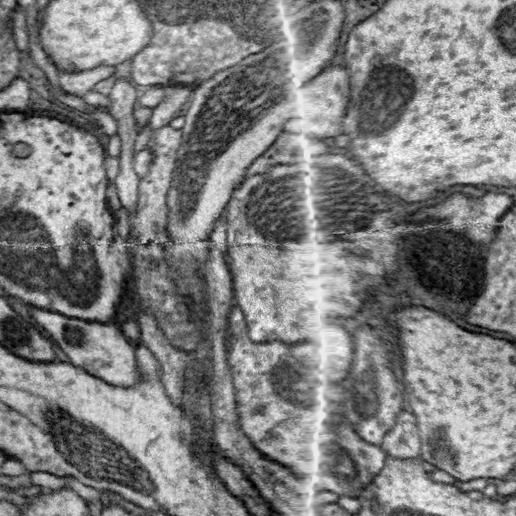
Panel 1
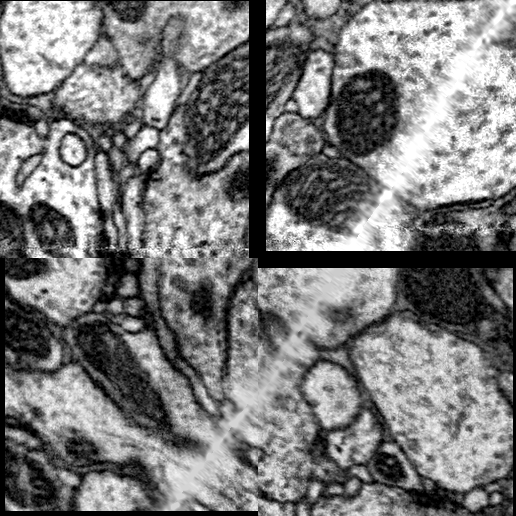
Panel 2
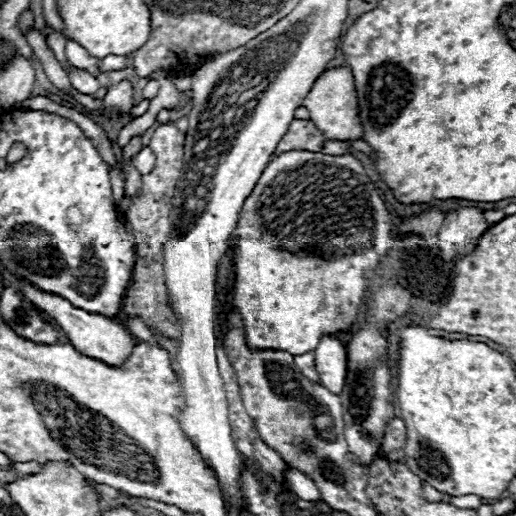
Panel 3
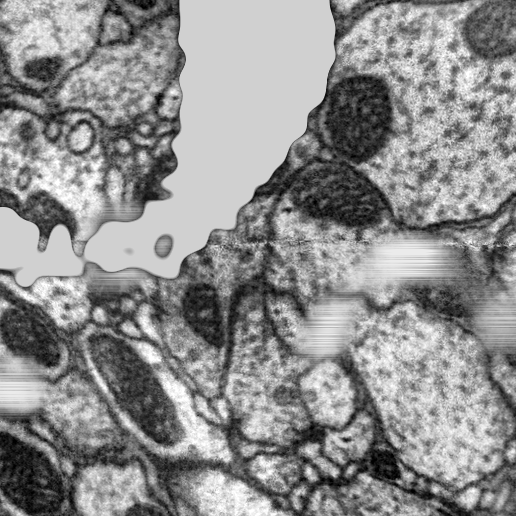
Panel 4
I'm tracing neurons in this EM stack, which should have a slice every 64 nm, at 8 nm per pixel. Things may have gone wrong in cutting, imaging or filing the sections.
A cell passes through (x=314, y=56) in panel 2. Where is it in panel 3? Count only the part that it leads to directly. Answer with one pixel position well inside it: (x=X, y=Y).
(x=333, y=103)

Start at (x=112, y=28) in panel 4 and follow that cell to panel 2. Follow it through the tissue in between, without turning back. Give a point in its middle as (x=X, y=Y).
(x=105, y=52)

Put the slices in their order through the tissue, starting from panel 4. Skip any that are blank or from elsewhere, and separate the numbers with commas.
4, 2, 1, 3

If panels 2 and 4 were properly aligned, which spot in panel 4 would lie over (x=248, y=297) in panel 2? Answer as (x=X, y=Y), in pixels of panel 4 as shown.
(x=250, y=302)

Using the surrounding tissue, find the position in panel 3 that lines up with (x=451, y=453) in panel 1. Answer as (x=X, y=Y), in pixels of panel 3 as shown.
(x=444, y=467)

